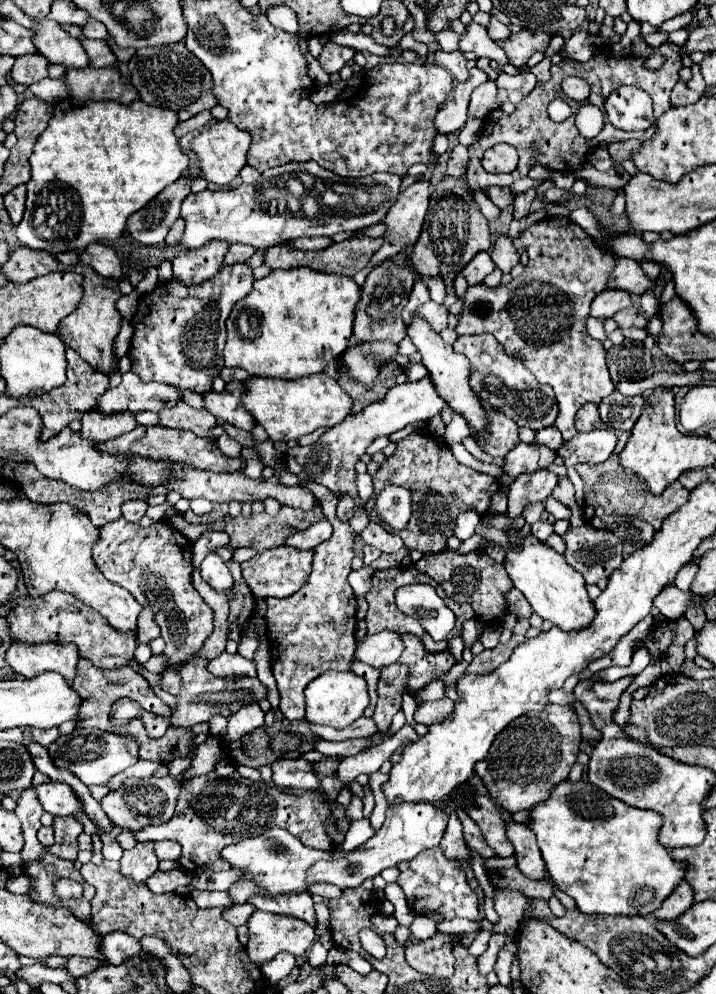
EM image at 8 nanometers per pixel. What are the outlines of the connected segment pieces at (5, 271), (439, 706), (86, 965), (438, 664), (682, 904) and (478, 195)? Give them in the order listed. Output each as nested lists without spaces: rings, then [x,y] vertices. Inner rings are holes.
[[[17,246],[9,254],[9,260],[1,266],[1,274],[13,284],[27,284],[29,280],[37,278],[37,274],[55,270],[65,270],[65,266],[61,266],[53,254],[37,252],[27,246]]]
[[[441,698],[435,702],[423,702],[415,710],[415,722],[431,726],[435,722],[445,720],[451,712],[453,712],[453,700],[449,700],[449,698]]]
[[[69,958],[67,962],[67,970],[73,978],[85,976],[85,972],[93,972],[95,968],[99,968],[103,962],[101,960],[93,960],[93,958]]]
[[[401,634],[401,640],[405,644],[403,656],[399,658],[401,664],[409,668],[409,686],[407,690],[419,690],[421,686],[429,684],[429,680],[437,674],[445,674],[453,664],[455,658],[451,652],[427,652],[423,642],[413,634]]]
[[[681,882],[675,890],[673,896],[669,896],[659,910],[653,912],[657,920],[677,920],[677,916],[683,916],[691,906],[693,906],[693,890],[687,882]]]
[[[473,192],[473,198],[475,198],[475,202],[479,204],[479,208],[481,208],[481,212],[483,212],[483,216],[485,216],[487,220],[497,220],[497,218],[499,218],[501,210],[499,210],[483,192]]]

